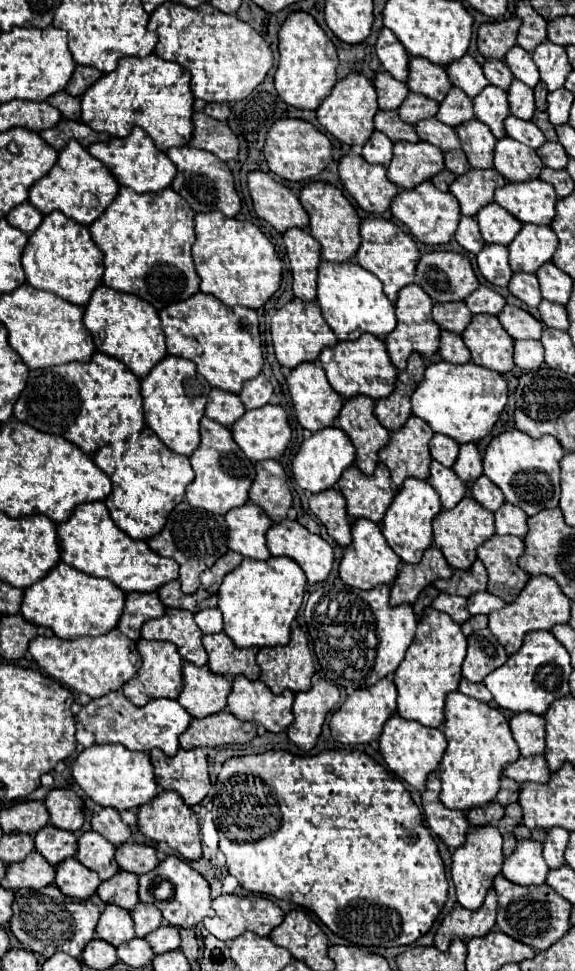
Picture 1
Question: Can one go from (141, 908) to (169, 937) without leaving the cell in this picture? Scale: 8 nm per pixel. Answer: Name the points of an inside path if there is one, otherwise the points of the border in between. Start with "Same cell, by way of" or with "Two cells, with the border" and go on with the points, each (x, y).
Two cells, with the border (144, 938), (146, 937), (146, 935), (148, 935), (148, 933), (151, 933), (152, 931), (158, 929), (158, 927), (163, 926), (164, 923)

